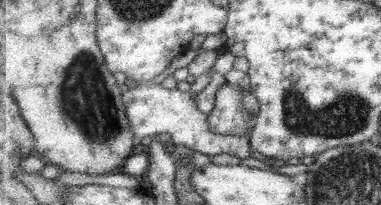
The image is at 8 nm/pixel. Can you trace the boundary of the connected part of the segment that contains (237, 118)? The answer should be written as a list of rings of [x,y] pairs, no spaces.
[[[230,82],[216,92],[215,108],[209,117],[212,132],[217,135],[250,134],[253,128],[250,121],[254,115],[250,117],[244,110],[242,97],[242,90]]]

